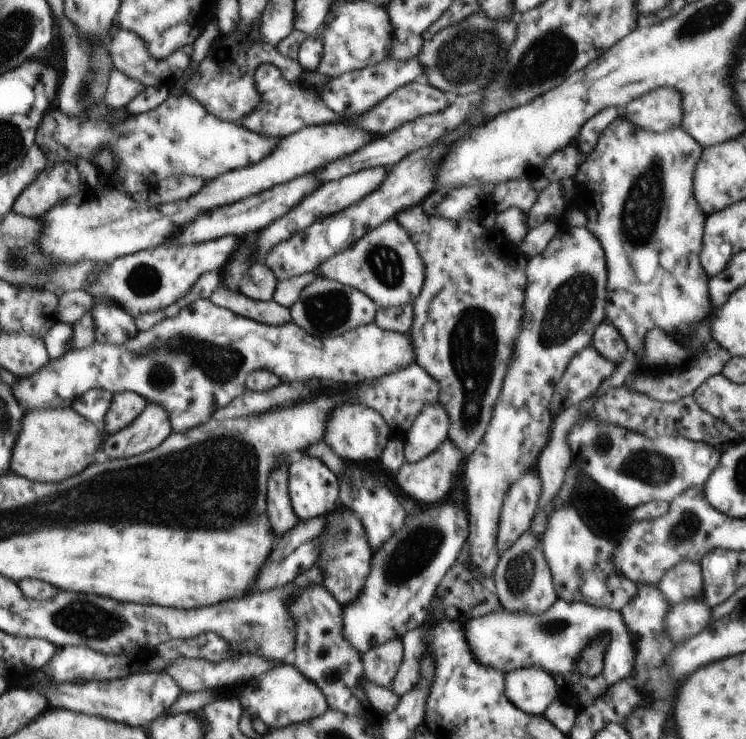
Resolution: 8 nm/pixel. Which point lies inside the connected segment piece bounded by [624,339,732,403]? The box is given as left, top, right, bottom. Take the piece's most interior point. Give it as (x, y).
(683, 382)

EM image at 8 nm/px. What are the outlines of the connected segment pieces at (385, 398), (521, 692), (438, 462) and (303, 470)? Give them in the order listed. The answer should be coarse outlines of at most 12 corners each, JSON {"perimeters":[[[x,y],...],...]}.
{"perimeters":[[[412,364],[352,394],[380,412],[393,438],[422,408],[439,404],[438,382]],[[526,667],[507,672],[510,700],[544,714],[560,698],[552,674]],[[447,438],[396,484],[418,504],[444,500],[458,480],[462,450]],[[320,458],[290,464],[300,522],[337,508],[341,482]]]}

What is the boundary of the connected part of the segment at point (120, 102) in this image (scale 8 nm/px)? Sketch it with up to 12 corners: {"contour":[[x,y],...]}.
{"contour":[[112,72],[107,106],[127,110],[145,90],[143,82]]}

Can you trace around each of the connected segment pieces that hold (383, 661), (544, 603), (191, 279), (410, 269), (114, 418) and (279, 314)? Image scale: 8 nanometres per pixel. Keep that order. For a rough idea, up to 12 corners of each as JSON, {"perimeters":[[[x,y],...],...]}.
{"perimeters":[[[391,640],[361,653],[365,678],[389,688],[404,658]],[[528,530],[501,554],[492,589],[510,612],[556,603],[541,539]],[[223,236],[123,256],[92,294],[134,318],[188,296],[239,244]],[[387,220],[316,268],[378,309],[412,304],[424,262]],[[135,392],[115,393],[106,417],[110,436],[146,412],[149,400]],[[223,282],[209,299],[262,324],[293,321],[291,309],[274,300],[251,299]]]}

